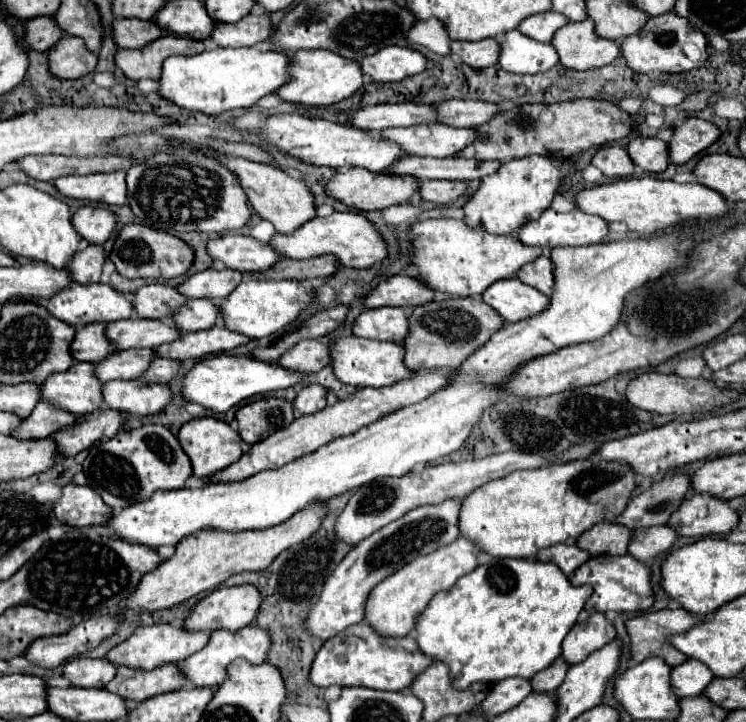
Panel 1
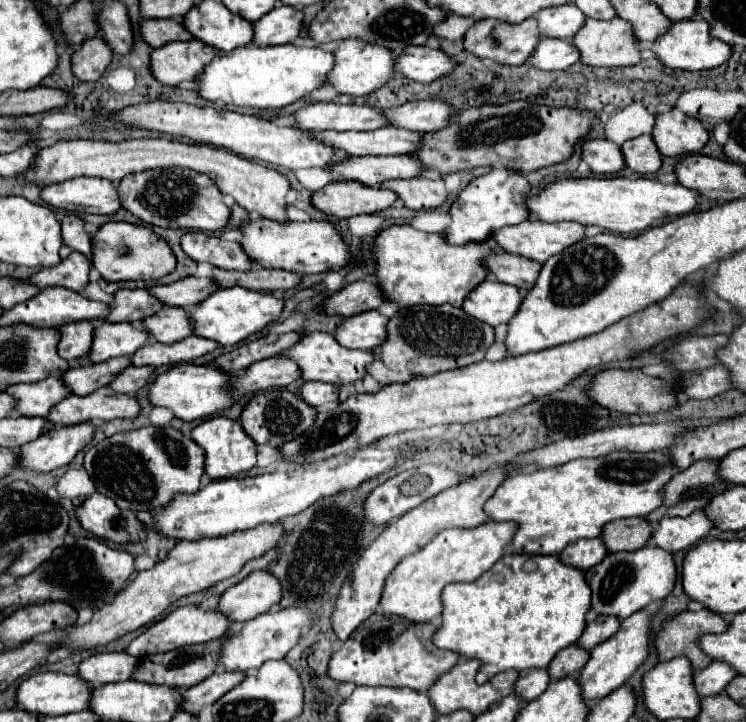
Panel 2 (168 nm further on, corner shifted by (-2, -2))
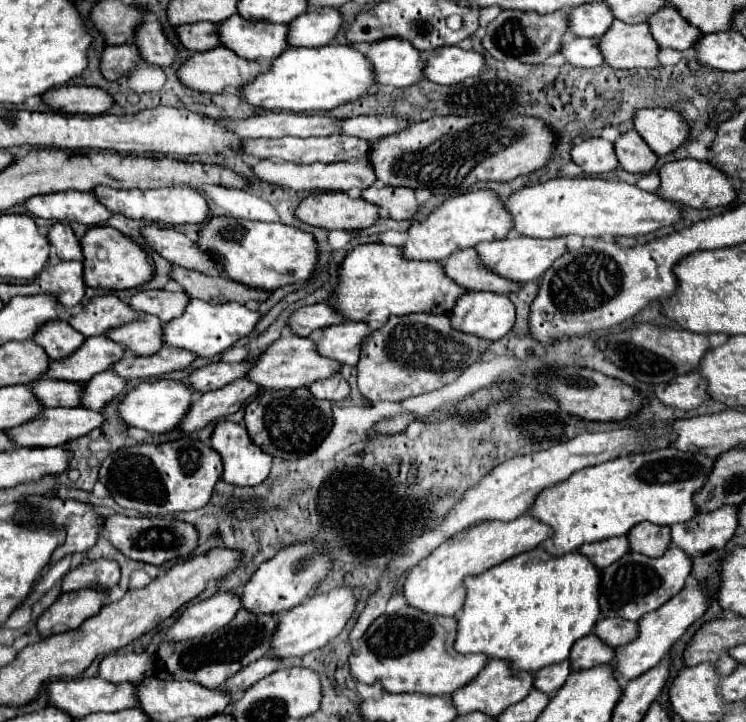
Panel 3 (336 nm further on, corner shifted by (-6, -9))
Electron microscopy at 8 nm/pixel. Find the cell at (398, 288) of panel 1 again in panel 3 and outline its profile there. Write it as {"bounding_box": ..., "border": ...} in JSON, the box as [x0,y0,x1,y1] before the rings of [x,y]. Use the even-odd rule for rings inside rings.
{"bounding_box":[288,304,346,336],"border":[[[312,304],[312,306],[302,306],[292,316],[288,318],[288,328],[296,336],[310,336],[314,330],[320,330],[330,324],[340,324],[346,322],[336,314],[336,310],[330,304]]]}

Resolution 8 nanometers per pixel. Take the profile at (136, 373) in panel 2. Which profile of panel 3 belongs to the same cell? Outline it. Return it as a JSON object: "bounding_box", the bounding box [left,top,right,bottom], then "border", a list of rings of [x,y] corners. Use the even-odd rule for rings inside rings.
{"bounding_box":[80,370,126,410],"border":[[[110,370],[96,374],[92,380],[88,380],[80,394],[80,406],[88,410],[100,410],[104,402],[110,402],[114,396],[122,394],[126,388],[126,380],[110,374]]]}

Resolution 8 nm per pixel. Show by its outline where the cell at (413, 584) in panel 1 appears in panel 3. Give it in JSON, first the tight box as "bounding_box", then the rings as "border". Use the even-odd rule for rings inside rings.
{"bounding_box":[402,514,552,616],"border":[[[522,514],[520,518],[510,522],[492,520],[492,522],[480,522],[468,526],[460,534],[442,542],[432,554],[428,554],[428,558],[420,560],[420,564],[416,564],[410,570],[402,594],[406,596],[408,604],[416,606],[418,610],[424,610],[428,614],[440,614],[440,616],[456,616],[464,606],[466,576],[478,576],[512,556],[518,556],[526,550],[540,546],[550,536],[552,536],[552,528],[532,518],[530,514]]]}

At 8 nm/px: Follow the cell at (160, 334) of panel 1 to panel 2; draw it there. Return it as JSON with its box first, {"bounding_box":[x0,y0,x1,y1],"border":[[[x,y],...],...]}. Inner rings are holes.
{"bounding_box":[90,321,150,363],"border":[[[104,321],[94,331],[94,343],[90,351],[90,361],[100,363],[120,355],[134,355],[142,345],[150,341],[150,333],[146,329],[134,327],[132,323],[110,323]]]}

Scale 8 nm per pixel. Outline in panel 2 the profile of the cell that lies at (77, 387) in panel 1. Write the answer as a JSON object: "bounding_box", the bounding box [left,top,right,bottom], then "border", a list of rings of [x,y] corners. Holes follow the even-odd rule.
{"bounding_box":[6,375,72,417],"border":[[[50,375],[48,379],[36,383],[18,383],[6,391],[16,397],[16,411],[28,417],[44,417],[56,403],[60,403],[60,399],[72,395],[62,377],[56,375]]]}

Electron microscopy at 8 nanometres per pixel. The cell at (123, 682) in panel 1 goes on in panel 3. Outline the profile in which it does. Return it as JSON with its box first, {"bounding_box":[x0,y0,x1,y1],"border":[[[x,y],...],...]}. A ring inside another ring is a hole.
{"bounding_box":[172,608,278,688],"border":[[[240,608],[234,616],[234,620],[224,626],[222,630],[194,640],[174,642],[174,654],[172,654],[172,676],[176,680],[192,680],[200,682],[208,688],[220,688],[224,682],[234,676],[244,666],[256,662],[258,658],[266,656],[270,652],[272,636],[278,628],[278,620],[272,614],[254,614],[246,608]]]}

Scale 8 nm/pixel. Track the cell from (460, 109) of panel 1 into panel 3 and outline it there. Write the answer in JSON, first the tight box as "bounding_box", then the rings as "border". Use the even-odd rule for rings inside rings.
{"bounding_box":[340,116,410,142],"border":[[[354,116],[340,122],[342,136],[356,136],[364,138],[368,142],[374,142],[376,138],[382,138],[384,134],[394,134],[404,130],[410,122],[406,118],[398,116]]]}

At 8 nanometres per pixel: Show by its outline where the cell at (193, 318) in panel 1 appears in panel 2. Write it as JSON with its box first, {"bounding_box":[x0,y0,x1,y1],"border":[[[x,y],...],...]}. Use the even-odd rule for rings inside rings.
{"bounding_box":[142,307,194,343],"border":[[[162,307],[162,311],[144,319],[142,323],[160,343],[176,343],[194,333],[188,311],[182,307]]]}

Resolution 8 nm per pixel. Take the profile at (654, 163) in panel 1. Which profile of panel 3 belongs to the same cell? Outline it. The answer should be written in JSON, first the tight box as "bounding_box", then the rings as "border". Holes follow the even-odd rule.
{"bounding_box":[614,130,656,174],"border":[[[628,130],[620,134],[618,140],[614,142],[614,150],[620,166],[626,172],[632,172],[632,174],[650,172],[656,164],[656,154],[648,148],[648,144],[640,138],[636,130]]]}

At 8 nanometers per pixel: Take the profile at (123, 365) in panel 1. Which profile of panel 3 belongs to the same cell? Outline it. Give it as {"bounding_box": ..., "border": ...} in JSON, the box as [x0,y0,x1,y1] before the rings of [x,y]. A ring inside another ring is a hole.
{"bounding_box":[26,378,80,408],"border":[[[40,378],[36,382],[26,384],[42,408],[58,408],[58,406],[80,406],[80,386],[78,382],[56,382],[50,378]]]}

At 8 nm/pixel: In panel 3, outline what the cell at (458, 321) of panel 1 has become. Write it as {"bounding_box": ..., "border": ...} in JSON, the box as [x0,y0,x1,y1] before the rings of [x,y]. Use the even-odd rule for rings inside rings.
{"bounding_box":[358,314,480,402],"border":[[[406,314],[392,316],[388,322],[362,340],[358,360],[358,390],[370,400],[400,402],[410,396],[426,394],[454,382],[462,370],[480,360],[478,338],[460,334],[448,326],[446,316]]]}

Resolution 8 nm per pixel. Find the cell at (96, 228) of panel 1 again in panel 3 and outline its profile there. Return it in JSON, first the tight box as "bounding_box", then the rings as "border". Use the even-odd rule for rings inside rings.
{"bounding_box":[46,222,84,262],"border":[[[56,222],[48,230],[46,238],[56,248],[56,254],[58,254],[60,260],[78,260],[78,262],[84,260],[82,250],[80,250],[80,242],[78,242],[78,238],[74,236],[74,232],[68,224]]]}

